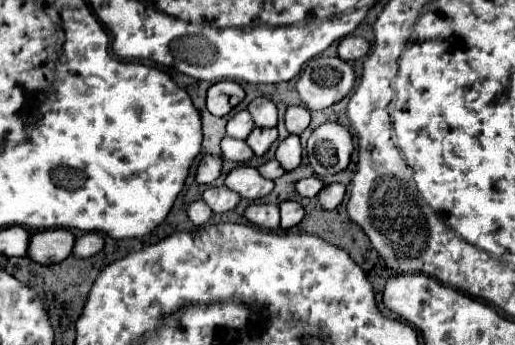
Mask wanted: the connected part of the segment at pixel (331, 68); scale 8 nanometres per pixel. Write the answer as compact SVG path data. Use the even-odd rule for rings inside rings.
M316 57L306 63L296 89L308 111L322 111L350 95L354 79L354 69L340 57Z

